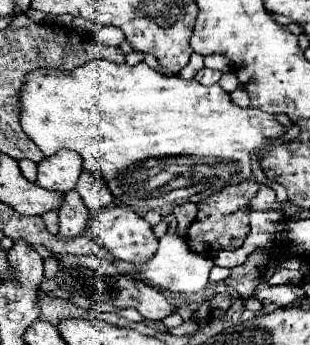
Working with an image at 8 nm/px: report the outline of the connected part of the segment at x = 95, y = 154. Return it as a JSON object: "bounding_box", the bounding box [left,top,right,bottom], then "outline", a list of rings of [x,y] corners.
{"bounding_box":[20,59,286,209],"outline":[[[96,59],[72,71],[38,69],[28,73],[20,103],[20,125],[46,157],[60,149],[76,151],[84,159],[84,169],[100,177],[112,195],[132,209],[158,209],[166,203],[218,193],[224,185],[242,183],[252,177],[252,155],[260,161],[274,145],[286,143],[284,125],[262,109],[238,107],[220,85],[204,87],[196,79],[162,75],[146,63],[130,67]]]}

